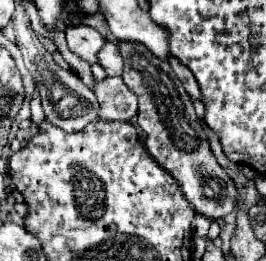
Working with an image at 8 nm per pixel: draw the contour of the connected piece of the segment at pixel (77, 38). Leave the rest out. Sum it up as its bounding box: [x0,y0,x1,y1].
[66,26,106,64]

